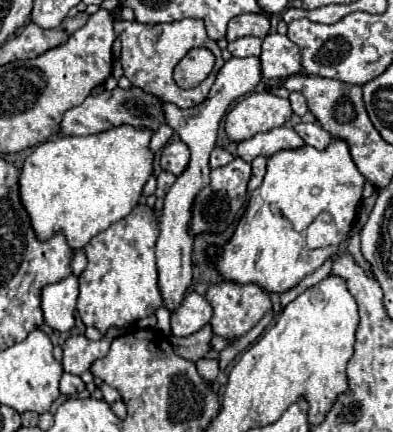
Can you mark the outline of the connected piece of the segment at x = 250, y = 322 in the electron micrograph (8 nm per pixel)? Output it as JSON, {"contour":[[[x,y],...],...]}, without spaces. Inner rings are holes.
{"contour":[[[222,281],[212,285],[206,293],[206,299],[210,301],[214,309],[214,317],[210,321],[214,335],[230,339],[230,341],[236,341],[242,335],[246,335],[272,309],[268,293],[264,293],[258,285],[238,285],[232,281]]]}

